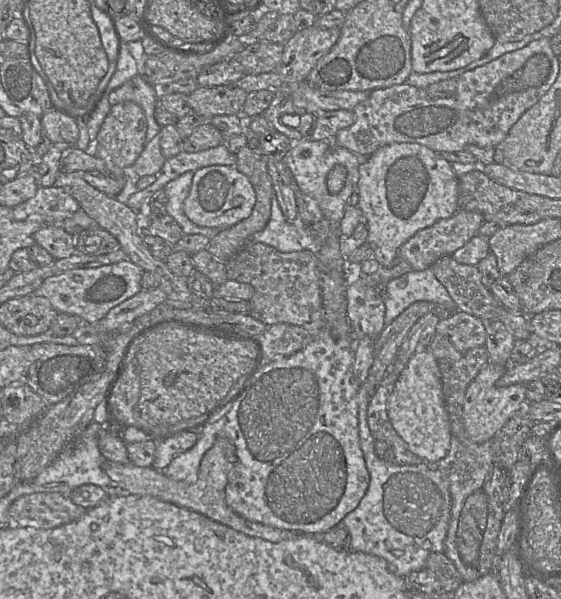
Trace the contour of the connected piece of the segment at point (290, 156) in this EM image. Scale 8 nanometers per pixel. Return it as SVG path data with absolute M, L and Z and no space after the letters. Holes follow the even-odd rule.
M303 137L299 141L291 141L290 149L283 153L283 162L292 173L301 193L316 203L323 217L329 222L340 223L351 194L357 191L359 167L367 161L368 157L346 148L336 147L332 140L312 141ZM336 165L342 165L346 168L347 178L341 191L337 194L331 194L327 189L326 180L328 173Z

